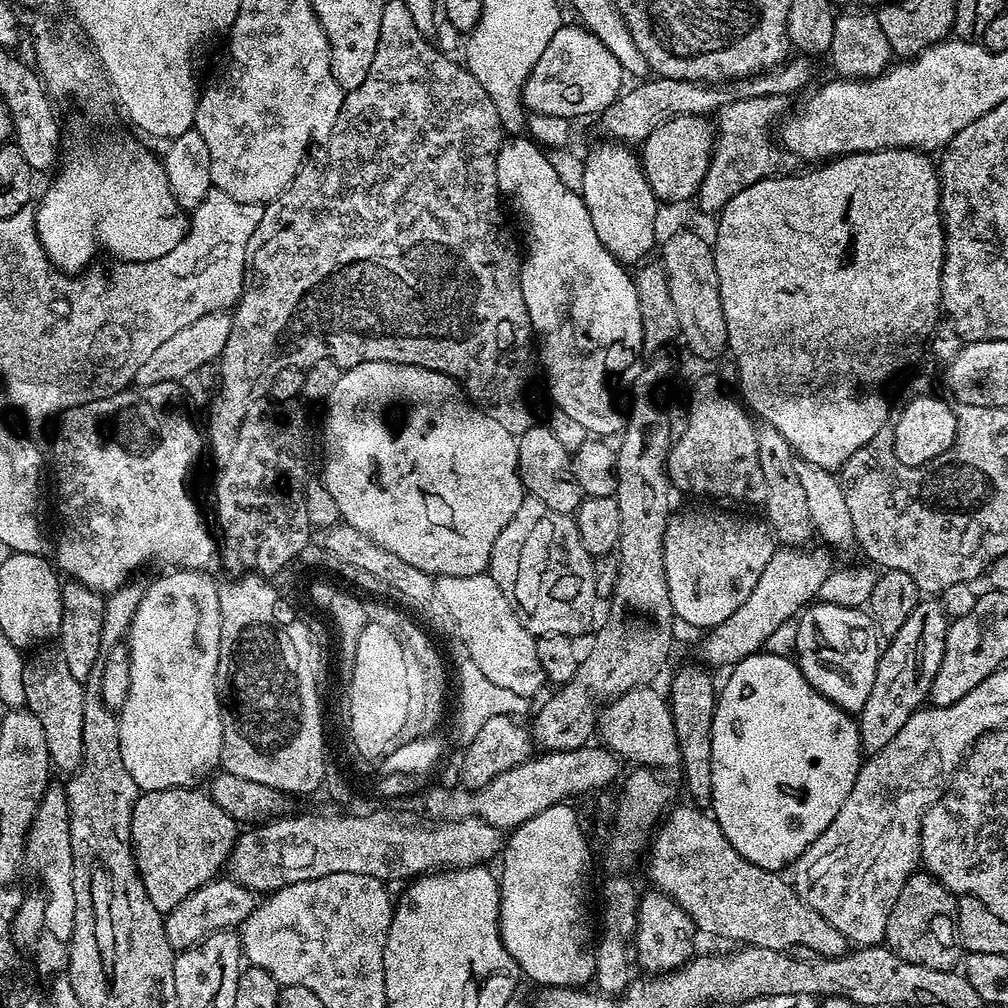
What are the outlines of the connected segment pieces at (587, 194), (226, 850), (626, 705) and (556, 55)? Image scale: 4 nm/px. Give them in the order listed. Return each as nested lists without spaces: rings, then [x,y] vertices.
[[[604,142],[584,161],[584,205],[594,222],[594,234],[613,259],[625,266],[636,266],[656,244],[656,195],[650,190],[640,168],[637,153],[620,142]]]
[[[199,787],[167,788],[153,792],[141,792],[136,798],[132,811],[132,851],[136,858],[136,869],[140,872],[140,881],[150,894],[150,902],[161,914],[167,914],[182,902],[194,890],[221,875],[220,867],[229,863],[232,848],[238,835],[237,821],[212,800],[207,791],[199,792]]]
[[[641,686],[631,688],[628,692],[617,695],[616,700],[612,704],[612,709],[608,712],[608,717],[603,717],[602,724],[609,728],[612,733],[609,734],[606,740],[607,747],[611,748],[616,754],[622,757],[625,761],[633,760],[634,763],[640,764],[636,766],[652,766],[648,764],[661,764],[664,768],[672,768],[681,763],[681,753],[678,738],[675,734],[674,718],[672,711],[669,708],[669,701],[659,696],[655,692],[655,687]]]
[[[583,26],[575,27],[560,27],[550,38],[550,46],[542,50],[542,58],[532,67],[522,93],[522,104],[529,108],[529,113],[569,118],[588,116],[591,112],[599,114],[621,95],[626,73],[618,58],[602,46],[593,32]]]

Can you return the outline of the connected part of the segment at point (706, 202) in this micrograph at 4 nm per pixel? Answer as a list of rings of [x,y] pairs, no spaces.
[[[750,96],[747,98],[732,98],[727,104],[723,104],[715,113],[716,128],[720,133],[715,133],[714,143],[712,145],[712,161],[706,170],[706,178],[700,183],[698,193],[698,201],[700,200],[700,208],[704,212],[719,213],[720,209],[725,208],[730,202],[730,198],[734,198],[734,194],[738,194],[744,188],[756,184],[760,180],[771,180],[773,176],[779,176],[785,171],[784,168],[788,164],[785,149],[779,143],[777,145],[772,141],[772,123],[783,117],[785,97],[782,96]]]

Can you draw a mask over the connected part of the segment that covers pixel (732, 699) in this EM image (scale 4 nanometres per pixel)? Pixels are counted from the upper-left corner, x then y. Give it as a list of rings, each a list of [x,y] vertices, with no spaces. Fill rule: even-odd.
[[[761,650],[754,656],[747,656],[739,664],[731,669],[728,681],[719,689],[716,701],[716,713],[713,716],[712,748],[713,748],[713,792],[711,815],[720,824],[720,829],[726,834],[726,838],[754,866],[762,866],[771,872],[784,870],[791,860],[796,860],[807,848],[811,849],[816,841],[823,836],[834,818],[840,813],[841,806],[846,802],[852,787],[856,782],[856,776],[860,773],[862,763],[862,749],[860,746],[859,723],[843,708],[830,702],[802,674],[799,663],[788,656],[773,656],[771,651]]]

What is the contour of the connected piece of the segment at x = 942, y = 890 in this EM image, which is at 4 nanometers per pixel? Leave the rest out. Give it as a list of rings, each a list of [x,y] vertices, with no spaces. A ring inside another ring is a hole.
[[[917,870],[906,882],[902,894],[888,920],[887,947],[906,962],[926,966],[930,970],[951,972],[961,963],[962,941],[956,925],[957,897],[927,870]]]

